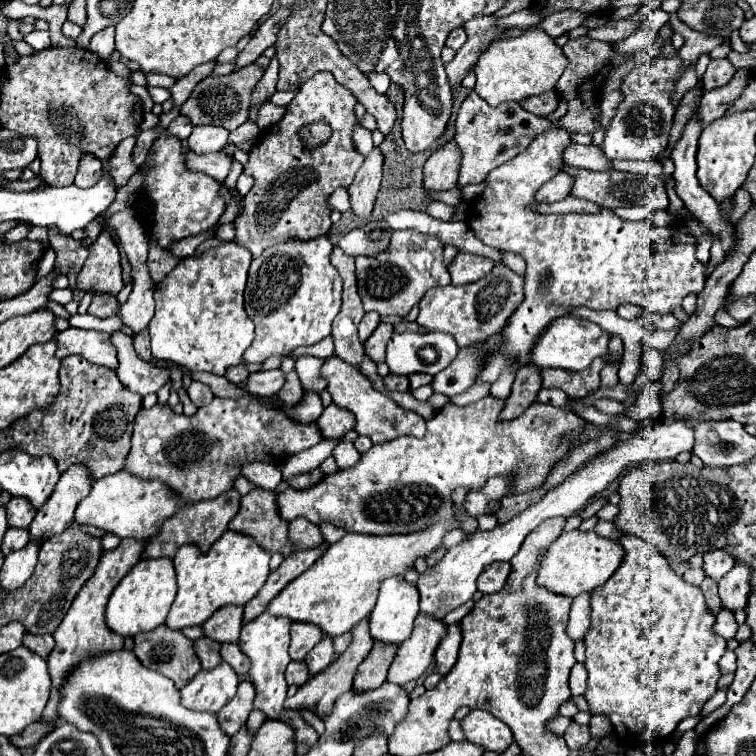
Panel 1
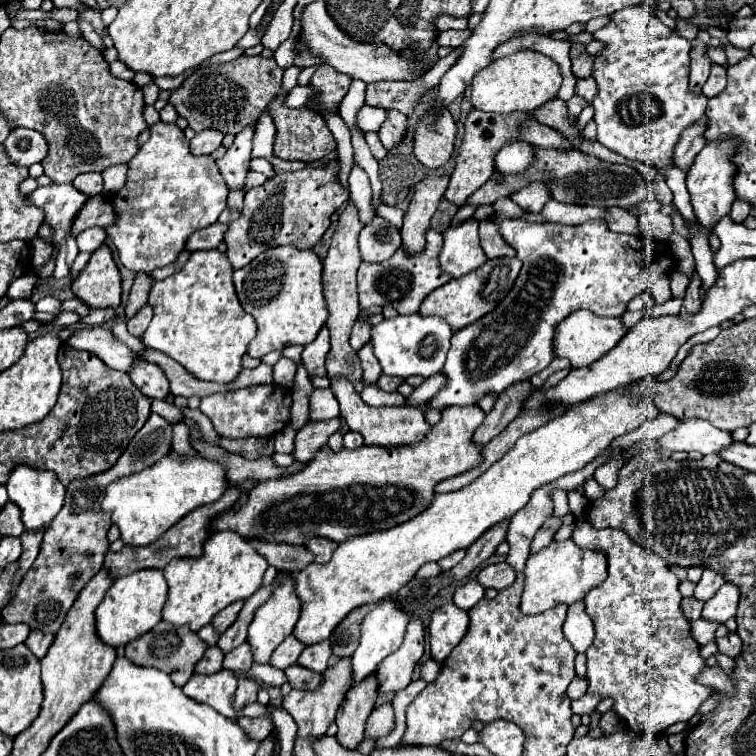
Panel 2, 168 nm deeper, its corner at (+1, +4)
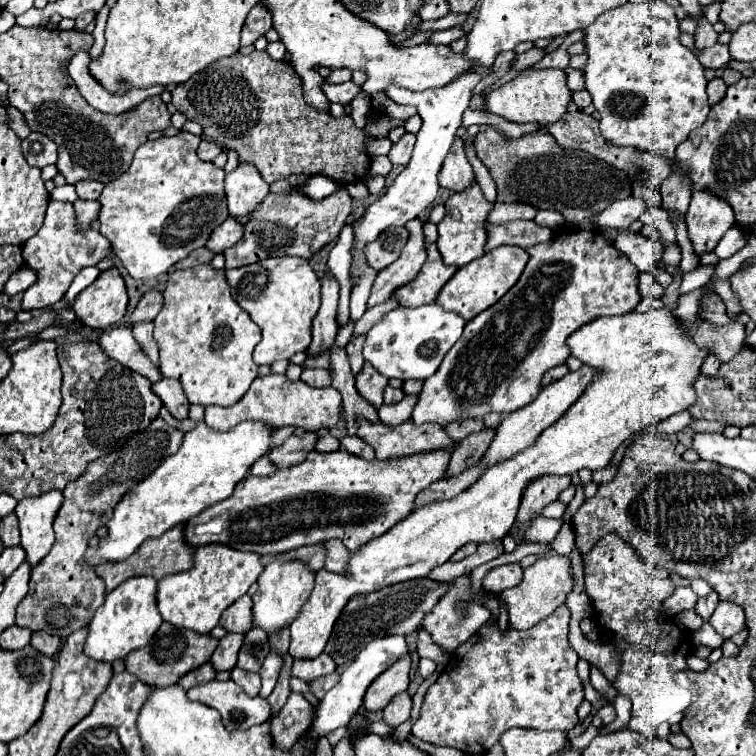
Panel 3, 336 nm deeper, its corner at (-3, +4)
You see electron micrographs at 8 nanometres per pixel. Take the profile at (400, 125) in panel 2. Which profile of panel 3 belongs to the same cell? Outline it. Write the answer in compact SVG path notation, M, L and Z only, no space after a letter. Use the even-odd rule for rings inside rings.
M405 134L397 144L393 144L391 152L389 152L389 160L393 164L401 164L405 166L407 160L411 160L411 152L413 152L413 144L415 144L415 134Z

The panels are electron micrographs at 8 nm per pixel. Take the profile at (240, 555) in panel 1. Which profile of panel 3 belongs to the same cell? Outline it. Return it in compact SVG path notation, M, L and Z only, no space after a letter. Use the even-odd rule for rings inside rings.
M223 544L199 546L193 554L193 566L187 572L171 574L157 584L157 608L165 622L183 626L199 634L209 634L219 624L221 612L241 598L263 572L261 558L255 552L239 552Z

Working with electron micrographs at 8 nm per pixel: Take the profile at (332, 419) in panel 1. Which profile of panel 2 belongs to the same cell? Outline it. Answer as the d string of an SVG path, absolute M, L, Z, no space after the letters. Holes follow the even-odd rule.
M341 418L305 424L295 438L295 450L293 450L295 460L309 462L315 456L315 452L319 452L319 448L327 444L329 436L335 434L339 428L341 428Z

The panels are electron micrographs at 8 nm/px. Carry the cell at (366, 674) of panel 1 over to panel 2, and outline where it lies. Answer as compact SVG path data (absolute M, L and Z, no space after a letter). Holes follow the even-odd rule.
M373 672L371 676L367 676L367 680L363 680L363 684L355 684L355 688L347 692L345 700L339 706L335 720L339 726L337 740L349 750L353 750L363 740L365 720L375 708L375 700L379 694L377 684L377 674Z

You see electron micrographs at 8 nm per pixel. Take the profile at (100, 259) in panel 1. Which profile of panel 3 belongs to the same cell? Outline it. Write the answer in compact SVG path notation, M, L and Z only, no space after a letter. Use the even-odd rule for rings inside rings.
M117 268L101 272L101 276L75 298L71 308L87 328L105 330L121 322L127 308L127 290Z

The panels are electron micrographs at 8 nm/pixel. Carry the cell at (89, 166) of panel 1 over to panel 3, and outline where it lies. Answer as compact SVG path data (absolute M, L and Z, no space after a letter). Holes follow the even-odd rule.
M83 180L83 182L75 184L75 188L77 188L77 196L81 200L97 200L103 190L103 184L95 182L95 180Z

